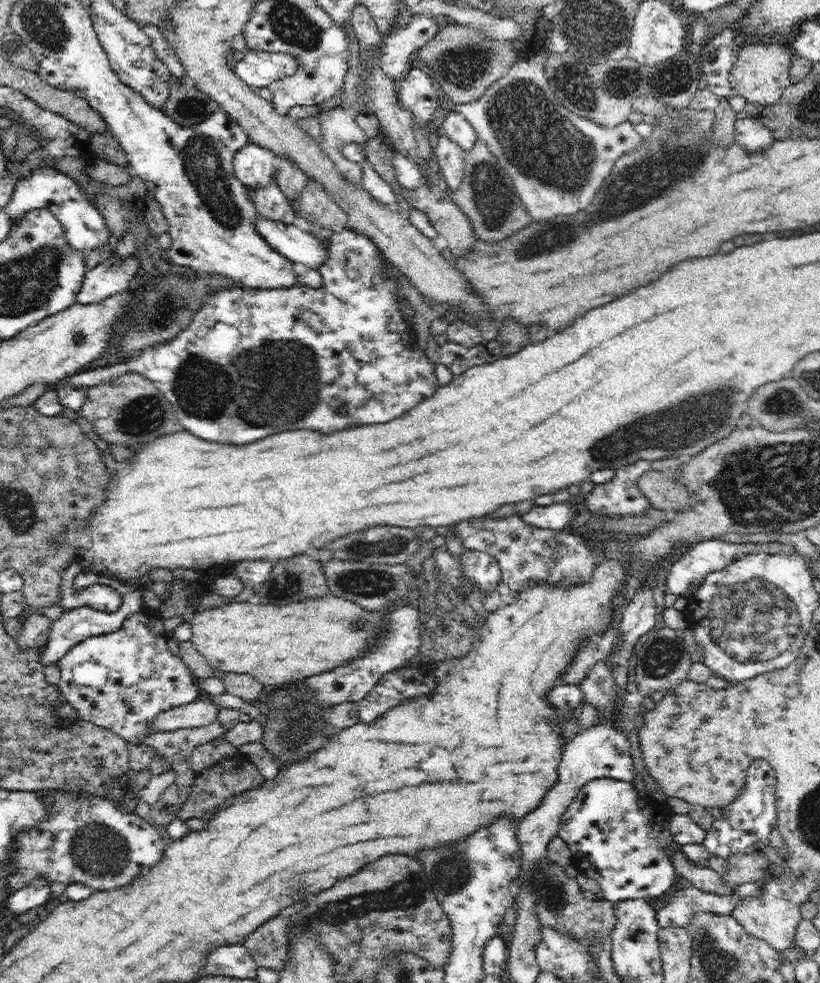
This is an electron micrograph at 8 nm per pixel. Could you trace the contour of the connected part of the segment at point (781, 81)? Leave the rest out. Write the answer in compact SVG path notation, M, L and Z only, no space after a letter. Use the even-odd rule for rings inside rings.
M782 39L740 42L729 78L734 93L744 97L747 102L756 102L762 106L780 101L786 88L791 85L789 70L792 53L786 48L787 44L788 41Z

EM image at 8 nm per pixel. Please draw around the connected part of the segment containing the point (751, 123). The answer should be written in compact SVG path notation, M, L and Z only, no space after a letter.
M753 117L736 119L734 128L738 146L746 150L766 150L774 142L772 131L762 124L760 119Z

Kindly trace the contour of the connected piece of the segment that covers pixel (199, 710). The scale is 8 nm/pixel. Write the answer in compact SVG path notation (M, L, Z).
M198 698L190 704L180 705L161 712L150 724L156 731L170 731L181 728L196 728L214 722L218 707L213 702Z

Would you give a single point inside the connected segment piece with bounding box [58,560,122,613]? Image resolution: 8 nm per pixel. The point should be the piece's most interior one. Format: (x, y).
(101, 597)

